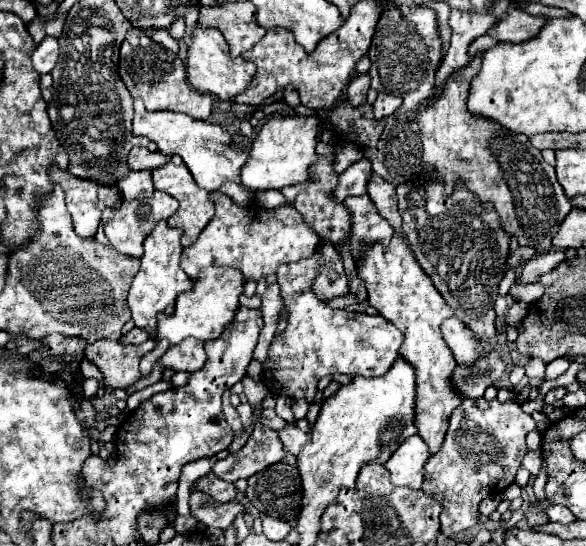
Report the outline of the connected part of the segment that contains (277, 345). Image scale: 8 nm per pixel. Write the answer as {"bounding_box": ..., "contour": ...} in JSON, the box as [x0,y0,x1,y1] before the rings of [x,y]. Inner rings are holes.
{"bounding_box":[262,252,402,404],"contour":[[[318,252],[310,258],[278,268],[276,276],[282,288],[284,306],[288,310],[288,326],[284,332],[274,336],[268,348],[268,358],[262,364],[264,384],[272,396],[304,398],[310,404],[314,402],[320,378],[336,372],[364,378],[382,376],[398,358],[398,348],[402,344],[402,332],[398,332],[394,324],[382,316],[332,310],[324,304],[324,300],[318,300],[310,290],[318,268]]]}

